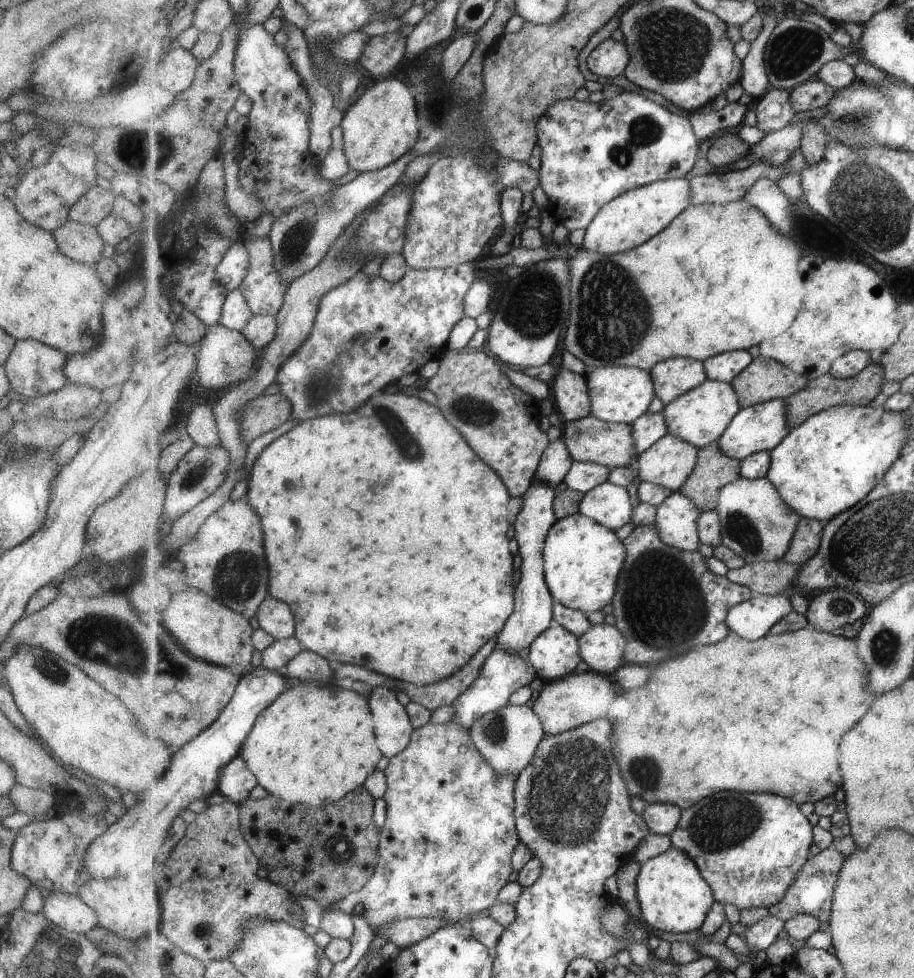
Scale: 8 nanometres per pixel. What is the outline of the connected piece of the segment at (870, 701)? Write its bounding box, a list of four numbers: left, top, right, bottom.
[606,626,877,810]

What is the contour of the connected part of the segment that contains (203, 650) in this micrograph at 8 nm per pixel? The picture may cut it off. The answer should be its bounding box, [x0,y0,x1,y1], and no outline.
[162,587,254,678]

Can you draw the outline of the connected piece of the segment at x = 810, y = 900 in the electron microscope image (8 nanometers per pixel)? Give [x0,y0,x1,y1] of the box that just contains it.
[769,845,845,931]

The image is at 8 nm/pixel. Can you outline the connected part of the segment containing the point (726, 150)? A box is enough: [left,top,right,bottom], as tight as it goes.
[707,132,751,168]

